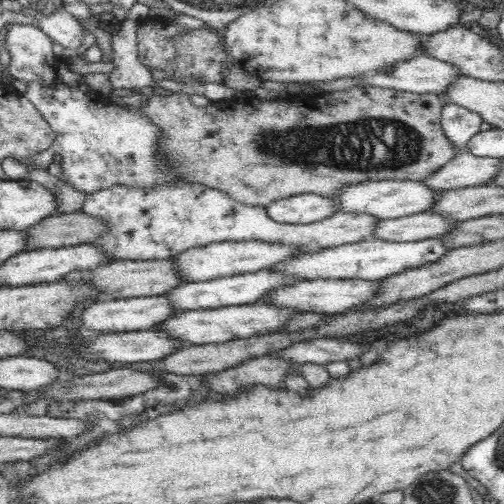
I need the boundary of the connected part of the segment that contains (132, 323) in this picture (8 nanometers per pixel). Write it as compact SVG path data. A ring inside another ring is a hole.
M166 295L145 296L125 299L105 298L98 302L92 302L82 312L82 329L99 331L100 333L124 333L133 331L151 331L160 327L172 314L182 310L174 309L170 299Z

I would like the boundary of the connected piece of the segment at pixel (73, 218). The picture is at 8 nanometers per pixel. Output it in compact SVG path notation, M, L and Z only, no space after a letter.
M78 212L62 213L26 228L28 250L76 246L96 240L108 230L104 221Z

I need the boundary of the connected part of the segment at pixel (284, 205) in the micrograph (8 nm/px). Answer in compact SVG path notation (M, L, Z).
M298 194L266 206L274 221L284 224L312 224L338 213L338 201L317 194Z

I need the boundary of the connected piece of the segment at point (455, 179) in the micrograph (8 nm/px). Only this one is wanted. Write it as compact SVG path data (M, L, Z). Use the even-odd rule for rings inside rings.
M463 152L420 181L442 191L488 185L500 174L500 162L501 158L478 157Z

